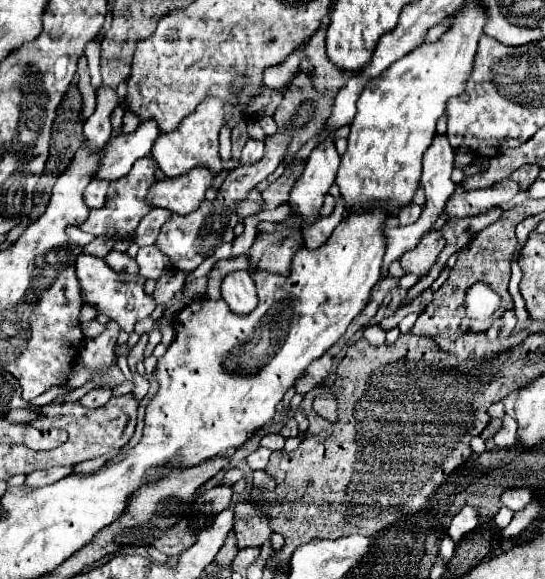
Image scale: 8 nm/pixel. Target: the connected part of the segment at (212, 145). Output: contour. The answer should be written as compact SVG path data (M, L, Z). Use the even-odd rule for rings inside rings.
M208 96L188 118L180 122L180 126L168 134L158 134L154 148L152 148L152 158L160 166L160 170L168 176L180 176L186 174L194 166L208 166L212 172L222 172L224 162L218 156L218 132L224 122L224 104L216 96Z

